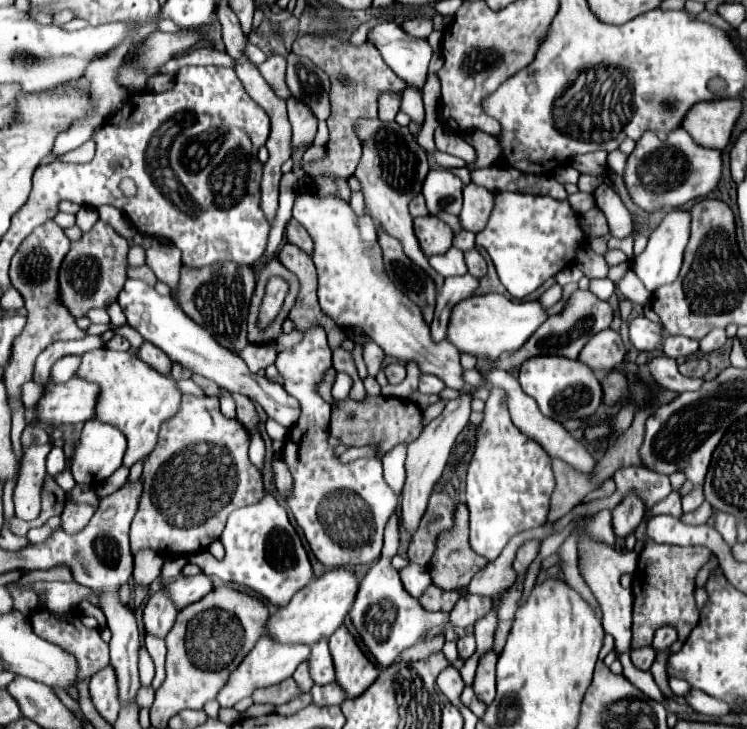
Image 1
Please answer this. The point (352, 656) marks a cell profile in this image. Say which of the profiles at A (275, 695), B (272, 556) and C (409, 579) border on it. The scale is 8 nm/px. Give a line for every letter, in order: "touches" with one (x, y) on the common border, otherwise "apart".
A: apart
B: apart
C: apart

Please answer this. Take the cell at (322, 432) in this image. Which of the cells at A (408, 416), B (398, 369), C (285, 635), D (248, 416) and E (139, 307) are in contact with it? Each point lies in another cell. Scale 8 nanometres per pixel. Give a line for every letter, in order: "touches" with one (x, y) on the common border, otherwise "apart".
A: touches (329, 421)
B: apart
C: touches (338, 567)
D: apart
E: touches (295, 401)

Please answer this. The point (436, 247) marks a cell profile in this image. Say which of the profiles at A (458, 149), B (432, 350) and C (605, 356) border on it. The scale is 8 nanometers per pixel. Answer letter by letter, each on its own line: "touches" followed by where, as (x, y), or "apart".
A: apart
B: apart
C: apart

